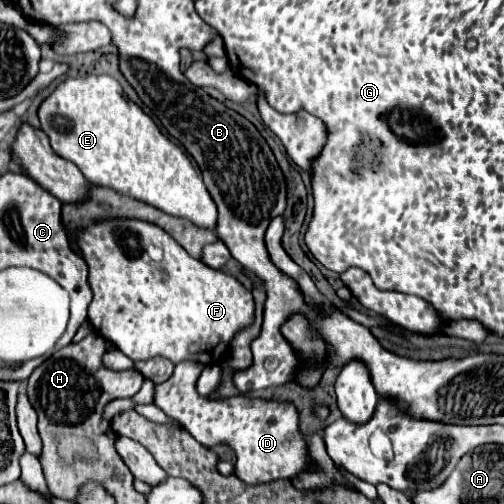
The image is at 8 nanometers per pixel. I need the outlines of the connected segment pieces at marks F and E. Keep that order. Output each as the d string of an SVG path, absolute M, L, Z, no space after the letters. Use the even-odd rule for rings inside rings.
M106 220L80 232L78 246L90 268L88 282L94 292L88 306L88 320L102 338L110 340L118 350L136 362L162 356L172 364L182 360L220 364L234 336L254 322L252 292L248 292L234 276L208 268L204 262L192 258L156 224L142 220ZM158 266L168 272L168 280L158 282L152 278L152 270Z
M66 78L40 104L38 116L42 130L50 138L52 150L74 162L92 184L104 184L104 188L134 196L170 216L186 218L200 228L216 230L216 204L190 156L178 144L168 140L136 102L124 96L116 78Z

